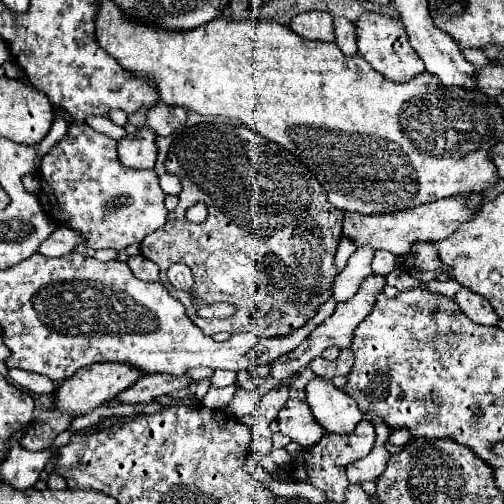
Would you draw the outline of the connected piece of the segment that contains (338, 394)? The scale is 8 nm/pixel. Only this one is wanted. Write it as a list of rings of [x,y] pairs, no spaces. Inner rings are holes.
[[[314,377],[306,385],[306,403],[310,405],[316,421],[332,433],[348,433],[364,417],[352,395],[334,387],[332,379]]]

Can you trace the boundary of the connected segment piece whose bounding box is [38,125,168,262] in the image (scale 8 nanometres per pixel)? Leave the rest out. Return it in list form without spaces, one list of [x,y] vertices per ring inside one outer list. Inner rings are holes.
[[[70,125],[66,139],[60,141],[42,159],[38,173],[42,179],[42,189],[38,193],[38,199],[42,203],[42,209],[50,215],[50,219],[56,219],[56,223],[70,225],[72,229],[84,233],[86,245],[92,249],[108,249],[108,247],[116,249],[120,261],[127,262],[129,259],[125,251],[126,245],[140,243],[146,235],[154,233],[166,223],[168,211],[164,209],[164,191],[158,185],[158,175],[152,169],[128,171],[120,167],[116,155],[116,141],[110,139],[108,135],[94,131],[90,125],[86,127]]]

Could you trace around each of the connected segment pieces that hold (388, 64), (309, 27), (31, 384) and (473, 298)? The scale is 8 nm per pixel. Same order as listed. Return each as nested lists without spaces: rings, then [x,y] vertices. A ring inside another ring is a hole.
[[[364,11],[364,15],[360,15],[354,25],[356,25],[356,37],[358,37],[358,53],[388,79],[408,81],[412,79],[412,75],[418,75],[424,71],[424,63],[412,49],[400,19],[378,11]]]
[[[310,11],[310,13],[298,13],[292,17],[288,25],[294,33],[298,33],[304,39],[312,41],[334,41],[334,27],[332,17],[322,11]]]
[[[8,369],[8,377],[12,379],[12,383],[28,389],[30,393],[54,393],[54,383],[44,377],[44,375],[36,375],[30,371],[20,371],[20,369]]]
[[[460,289],[456,293],[454,301],[462,309],[462,313],[468,319],[472,319],[474,323],[480,323],[480,325],[498,325],[498,315],[494,313],[492,305],[482,295],[478,295],[478,293],[470,291],[470,289]]]

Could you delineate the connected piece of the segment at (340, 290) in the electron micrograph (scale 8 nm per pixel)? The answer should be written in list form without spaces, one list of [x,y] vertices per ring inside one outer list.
[[[360,247],[358,251],[354,251],[354,255],[348,259],[346,267],[338,273],[336,281],[334,281],[334,287],[332,287],[332,297],[336,301],[348,301],[352,299],[358,289],[360,289],[360,283],[372,275],[372,251]]]

